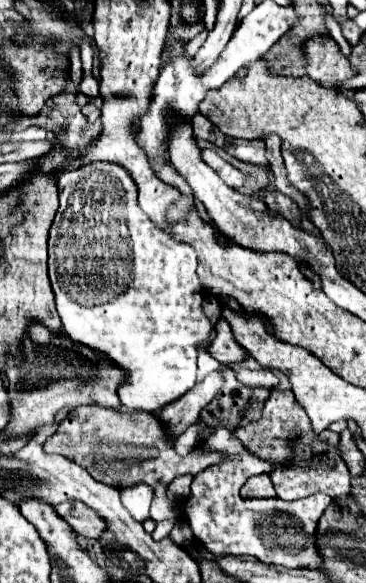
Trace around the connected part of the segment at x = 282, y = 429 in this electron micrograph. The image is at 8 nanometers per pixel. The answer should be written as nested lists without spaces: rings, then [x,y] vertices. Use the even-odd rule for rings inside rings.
[[[270,391],[262,419],[236,429],[234,435],[244,443],[244,449],[248,453],[272,465],[272,471],[268,471],[268,475],[280,499],[292,501],[312,493],[326,493],[336,499],[350,493],[350,473],[340,457],[338,433],[330,429],[322,433],[312,431],[312,423],[306,411],[296,403],[292,391]],[[294,431],[300,433],[296,439],[290,437]]]

